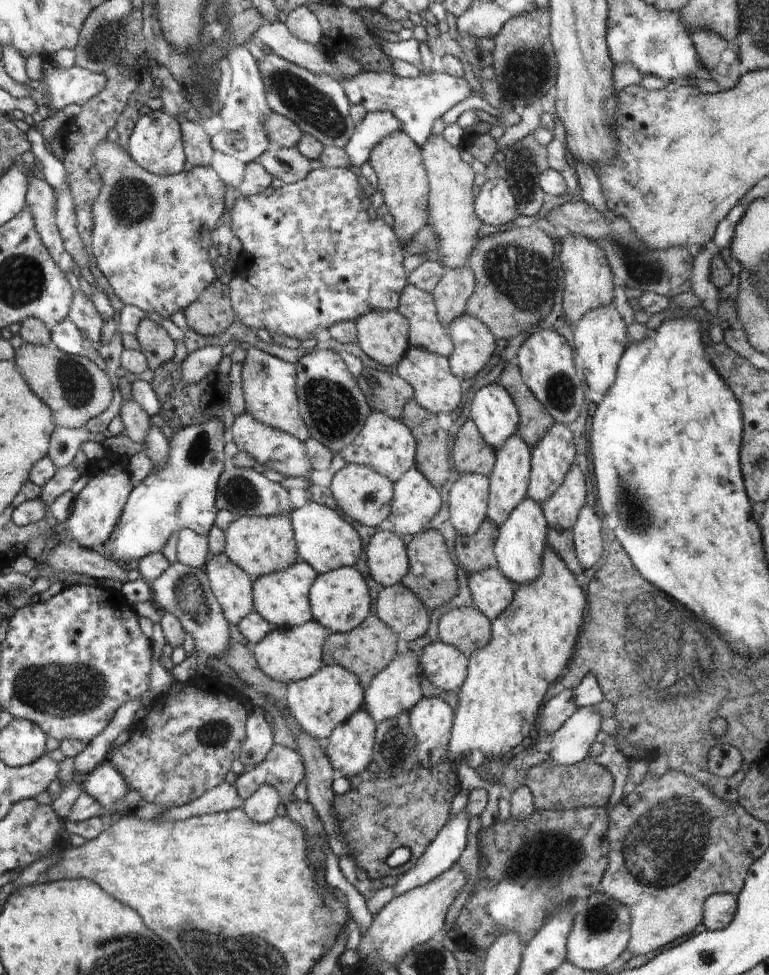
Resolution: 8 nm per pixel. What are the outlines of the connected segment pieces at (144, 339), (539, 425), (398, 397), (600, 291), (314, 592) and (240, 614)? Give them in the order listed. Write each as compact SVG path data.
M150 318L140 320L136 328L136 338L147 360L147 367L152 371L172 359L176 352L176 342L161 325Z
M514 361L506 363L504 372L498 376L497 383L510 394L519 412L517 435L530 448L534 448L555 421L524 384L520 369Z
M371 367L362 368L356 379L372 411L383 412L400 419L408 400L414 399L414 390L400 375Z
M567 234L561 238L559 258L564 269L565 289L563 294L563 311L568 324L576 324L586 312L611 306L614 300L614 276L608 266L607 256L596 242L590 242L586 238L574 238Z
M342 567L319 574L310 586L309 603L313 620L332 633L347 633L360 626L370 614L372 598L368 584L357 567Z
M226 553L210 555L204 570L209 578L210 588L216 596L216 600L220 603L223 615L230 625L237 626L244 616L248 616L250 612L254 611L251 577L240 566L236 566L226 556Z

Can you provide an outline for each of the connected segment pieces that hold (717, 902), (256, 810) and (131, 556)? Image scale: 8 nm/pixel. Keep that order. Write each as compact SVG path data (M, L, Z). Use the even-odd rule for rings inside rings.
M711 894L704 902L702 923L707 930L722 930L732 922L736 909L737 897L734 894Z
M264 784L260 786L250 798L243 801L241 807L254 822L268 824L272 818L276 817L276 808L280 806L280 794L274 786Z
M221 414L216 418L210 418L208 422L192 424L174 432L172 438L168 440L168 460L164 460L164 466L160 466L158 470L152 468L152 472L131 492L131 498L120 515L118 526L112 531L111 539L102 547L102 555L129 568L134 567L135 563L148 554L161 551L166 546L168 538L174 532L178 533L180 528L188 528L198 534L207 535L215 525L214 520L218 514L216 492L220 474L224 472L224 445L227 440Z

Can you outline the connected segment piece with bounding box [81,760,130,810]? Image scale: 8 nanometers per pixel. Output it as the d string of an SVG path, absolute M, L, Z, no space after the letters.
M107 760L100 763L100 766L81 780L83 792L92 794L92 798L98 804L115 809L117 803L130 792L126 780Z

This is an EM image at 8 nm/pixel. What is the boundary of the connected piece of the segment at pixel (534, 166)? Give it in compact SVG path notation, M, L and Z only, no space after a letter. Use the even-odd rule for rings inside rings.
M531 132L516 143L504 148L502 165L506 168L506 180L518 203L520 216L534 216L549 203L538 184L537 175L548 160L547 147L538 143Z

